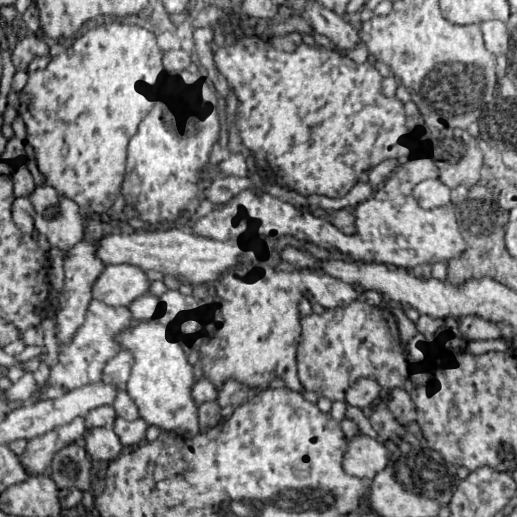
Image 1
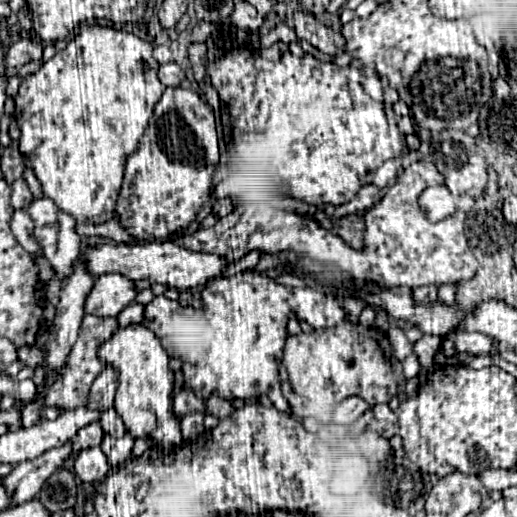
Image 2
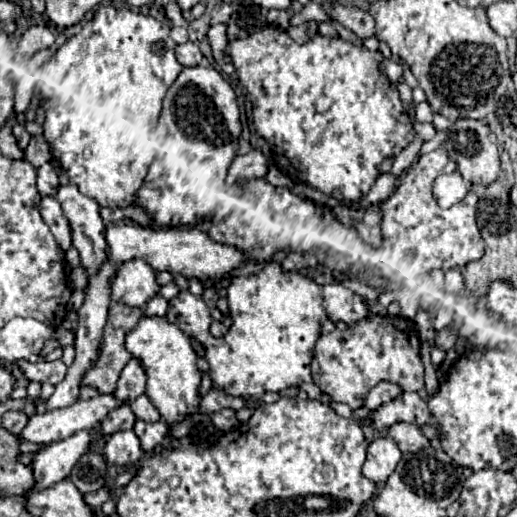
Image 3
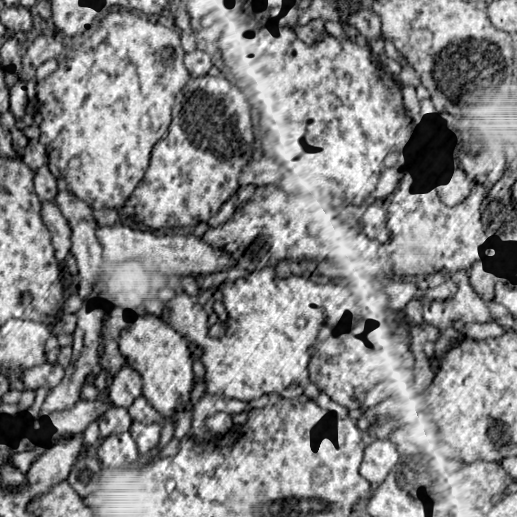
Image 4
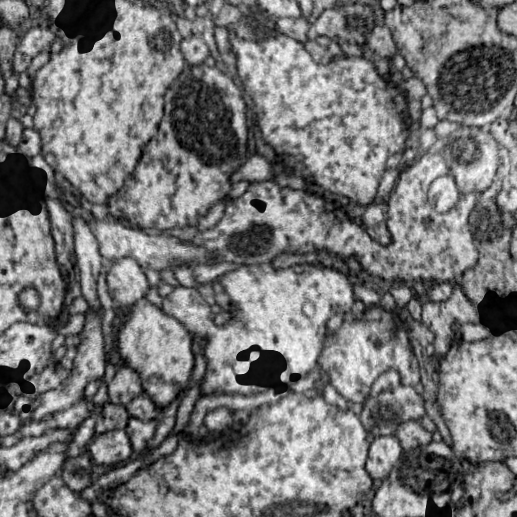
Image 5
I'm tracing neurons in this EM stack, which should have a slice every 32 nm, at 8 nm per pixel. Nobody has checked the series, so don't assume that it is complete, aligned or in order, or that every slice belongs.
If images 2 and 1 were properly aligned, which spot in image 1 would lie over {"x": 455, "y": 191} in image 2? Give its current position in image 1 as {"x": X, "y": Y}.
{"x": 450, "y": 183}

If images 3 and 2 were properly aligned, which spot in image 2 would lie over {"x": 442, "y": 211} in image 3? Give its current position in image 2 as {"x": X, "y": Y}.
{"x": 431, "y": 225}

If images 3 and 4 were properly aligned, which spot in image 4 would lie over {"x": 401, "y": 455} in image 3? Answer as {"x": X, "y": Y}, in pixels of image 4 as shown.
{"x": 398, "y": 457}

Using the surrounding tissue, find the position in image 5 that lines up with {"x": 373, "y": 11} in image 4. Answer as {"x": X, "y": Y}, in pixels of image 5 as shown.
{"x": 382, "y": 25}

